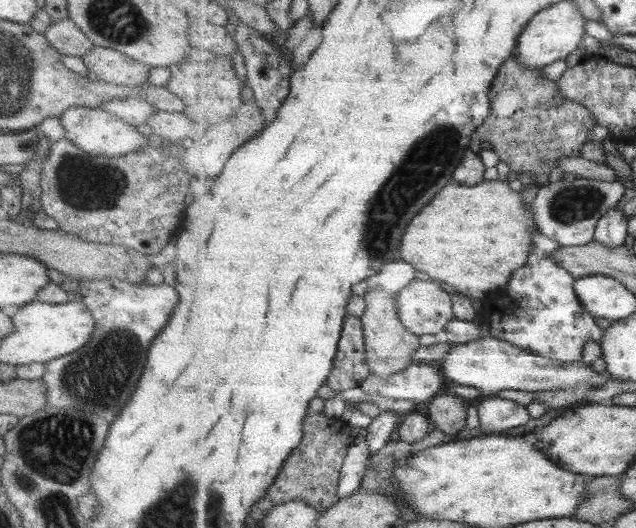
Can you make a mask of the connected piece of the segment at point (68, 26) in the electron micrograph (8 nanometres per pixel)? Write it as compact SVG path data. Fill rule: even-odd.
M68 18L52 23L42 33L45 40L61 55L80 57L93 46Z

